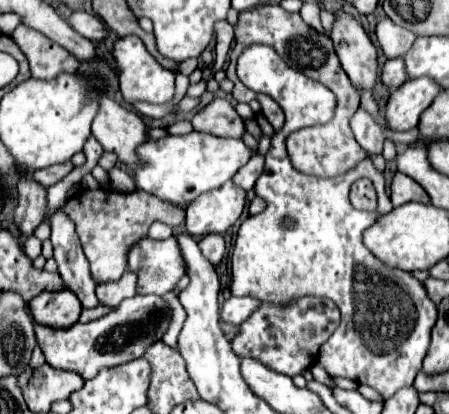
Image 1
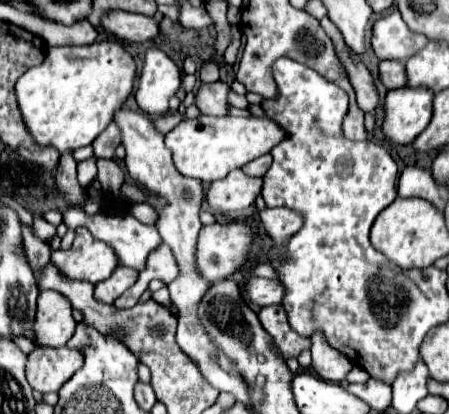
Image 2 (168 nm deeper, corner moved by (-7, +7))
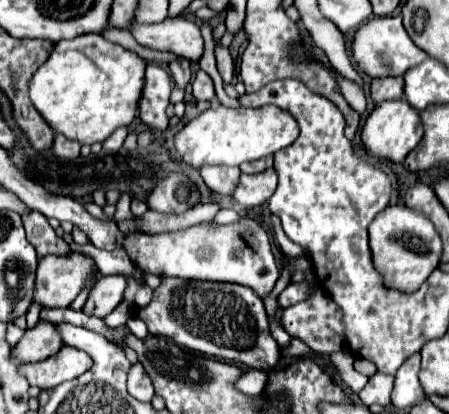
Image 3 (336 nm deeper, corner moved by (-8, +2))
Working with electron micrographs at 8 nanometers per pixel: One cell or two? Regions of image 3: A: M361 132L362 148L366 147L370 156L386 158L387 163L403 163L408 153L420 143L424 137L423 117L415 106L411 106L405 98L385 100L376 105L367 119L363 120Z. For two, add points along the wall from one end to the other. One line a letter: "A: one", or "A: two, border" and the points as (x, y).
A: one

